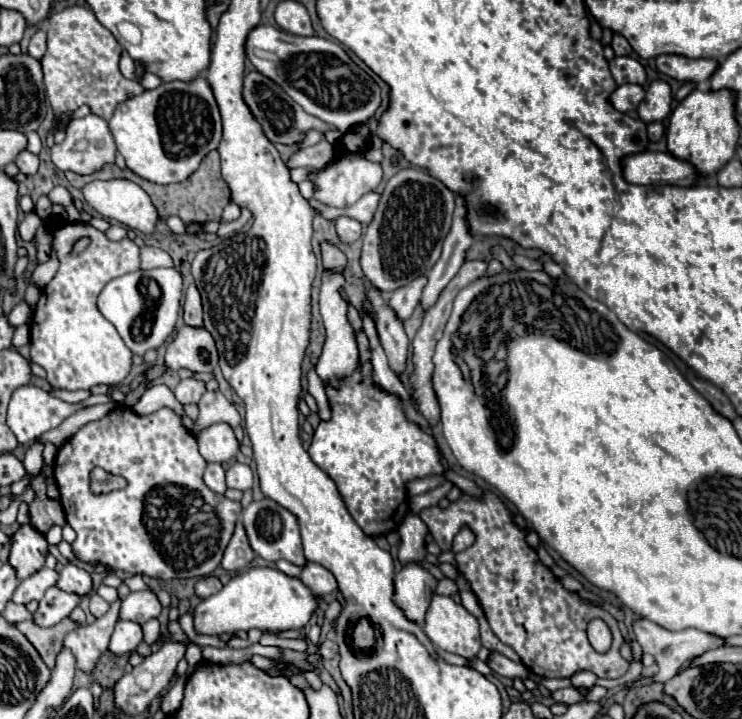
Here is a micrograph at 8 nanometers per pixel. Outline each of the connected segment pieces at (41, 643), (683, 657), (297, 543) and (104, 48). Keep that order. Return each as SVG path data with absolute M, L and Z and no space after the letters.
M65 618L65 620L61 620L59 624L55 624L51 628L37 628L31 620L25 620L25 622L17 622L15 628L25 634L25 638L35 646L35 650L43 658L43 662L49 668L53 668L55 656L63 648L63 636L65 636L65 632L71 632L73 628L77 628L77 624L71 622L69 618Z
M637 620L633 624L633 632L637 636L637 642L641 644L643 652L645 654L651 654L659 666L659 672L652 678L644 678L634 683L634 688L642 687L644 685L650 685L656 682L665 683L669 678L673 678L675 674L679 674L681 668L689 666L697 656L705 654L707 650L713 650L713 648L721 648L725 644L723 638L719 636L713 636L713 634L707 634L707 632L701 632L701 630L695 630L695 628L689 628L689 630L681 630L681 632L669 632L665 628L661 628L659 624L653 624L651 620Z
M263 498L259 502L251 502L245 510L243 510L243 526L247 530L247 538L251 548L263 558L263 560L271 560L277 562L281 558L303 566L307 560L303 556L303 548L301 548L301 536L299 536L299 526L297 526L297 518L285 510L283 506L279 506L277 502Z
M71 6L55 12L47 20L47 52L41 60L47 98L55 114L59 116L63 112L73 112L87 104L93 114L109 120L119 102L129 96L143 94L145 88L139 82L127 80L119 72L119 56L119 42L105 26L99 24L91 8Z

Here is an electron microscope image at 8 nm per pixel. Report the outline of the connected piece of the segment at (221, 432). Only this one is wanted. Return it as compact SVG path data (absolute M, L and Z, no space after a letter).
M225 422L221 424L213 424L205 430L199 432L197 436L199 442L199 452L205 458L205 462L229 462L235 458L235 454L239 452L239 442L233 434L233 428Z

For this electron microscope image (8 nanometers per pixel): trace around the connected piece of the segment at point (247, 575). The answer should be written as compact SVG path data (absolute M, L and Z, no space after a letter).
M249 568L233 576L217 594L199 602L193 612L195 630L199 634L223 634L259 628L263 632L305 628L305 624L315 616L319 608L319 596L301 582L301 578L291 578L277 568Z

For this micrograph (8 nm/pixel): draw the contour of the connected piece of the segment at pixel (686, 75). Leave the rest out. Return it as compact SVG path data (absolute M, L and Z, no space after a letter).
M659 56L657 58L657 70L663 72L669 78L675 78L679 82L705 82L713 76L719 62L713 58L707 60L689 60L685 56Z

